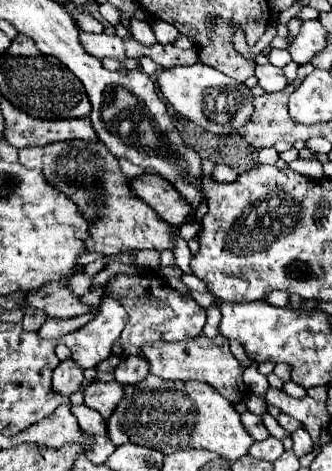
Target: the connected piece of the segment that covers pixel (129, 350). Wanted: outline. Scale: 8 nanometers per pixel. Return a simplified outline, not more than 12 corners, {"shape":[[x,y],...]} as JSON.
{"shape":[[153,270],[111,276],[103,298],[129,314],[115,372],[147,342],[197,338],[205,310]]}

